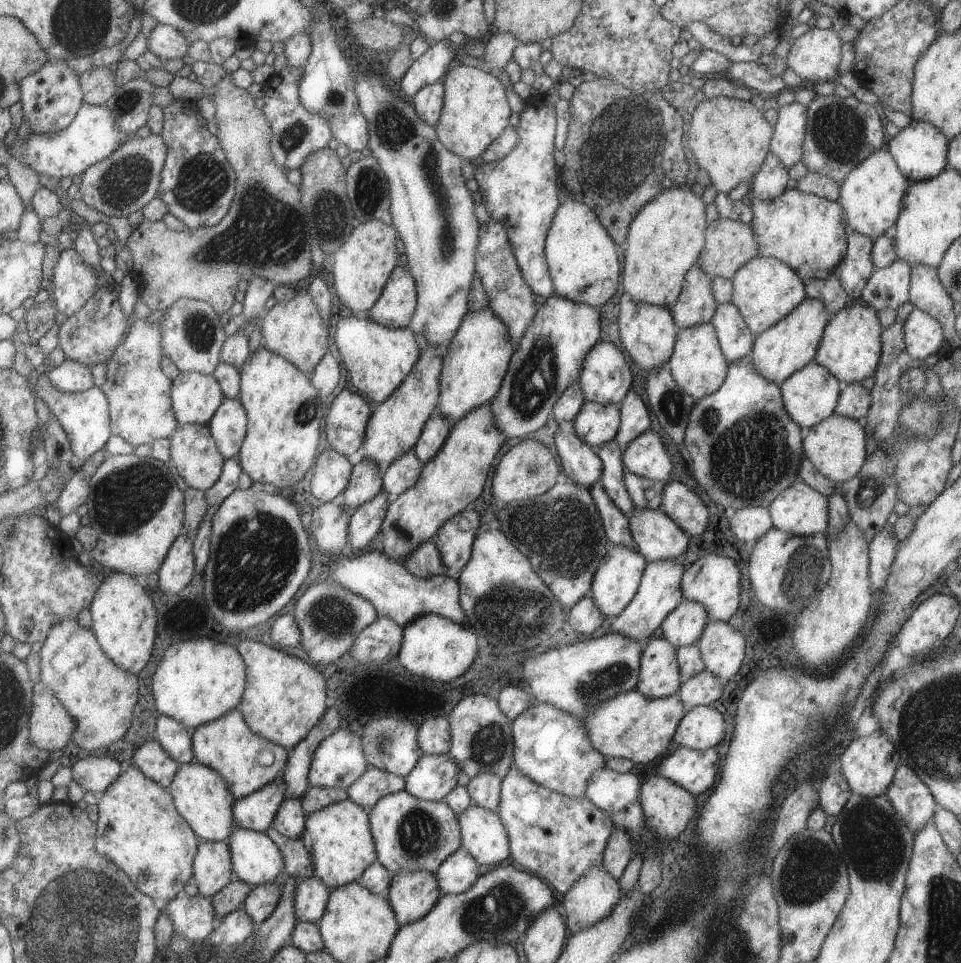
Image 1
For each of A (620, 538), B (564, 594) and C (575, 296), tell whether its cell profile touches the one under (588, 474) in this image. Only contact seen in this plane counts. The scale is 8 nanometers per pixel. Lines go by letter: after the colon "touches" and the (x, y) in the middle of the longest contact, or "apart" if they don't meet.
A: touches (592, 483)
B: touches (578, 485)
C: apart

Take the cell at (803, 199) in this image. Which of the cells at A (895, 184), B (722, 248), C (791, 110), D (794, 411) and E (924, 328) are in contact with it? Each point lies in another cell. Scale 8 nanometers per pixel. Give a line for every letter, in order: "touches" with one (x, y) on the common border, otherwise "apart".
A: touches (842, 212)
B: touches (754, 239)
C: apart
D: apart
E: apart

